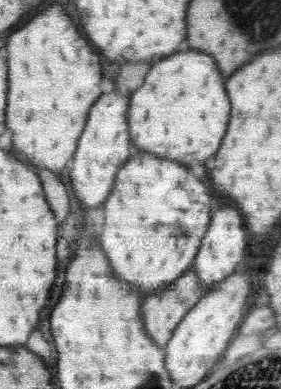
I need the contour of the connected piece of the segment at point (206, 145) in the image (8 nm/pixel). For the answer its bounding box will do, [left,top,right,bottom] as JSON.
[128,46,230,166]

